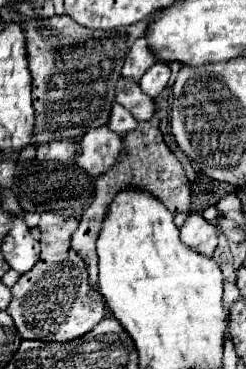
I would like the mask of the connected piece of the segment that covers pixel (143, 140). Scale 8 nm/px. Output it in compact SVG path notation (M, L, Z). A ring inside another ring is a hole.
M157 111L153 115L153 119L149 121L139 121L137 129L129 131L129 135L123 135L123 145L125 145L125 153L119 155L117 163L113 165L113 169L109 169L105 175L99 175L95 181L95 197L93 203L87 207L87 211L81 217L79 229L73 233L73 249L79 251L89 267L89 281L93 287L97 287L97 255L95 255L95 241L101 229L101 219L109 207L109 203L113 201L113 197L117 195L117 191L125 189L125 187L143 187L147 191L151 191L155 197L159 197L165 207L169 207L171 213L189 213L189 205L191 205L191 191L189 191L189 181L185 177L183 165L179 163L179 159L169 151L169 147L163 141L163 135L159 131L159 117Z

